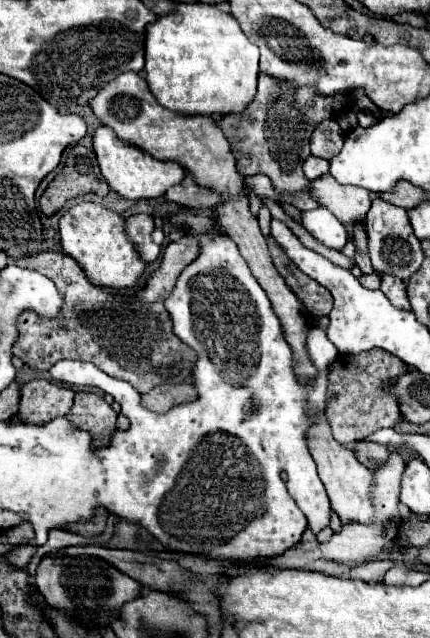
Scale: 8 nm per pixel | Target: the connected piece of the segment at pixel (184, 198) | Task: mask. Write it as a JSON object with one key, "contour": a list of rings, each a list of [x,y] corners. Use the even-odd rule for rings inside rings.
{"contour":[[[189,174],[183,178],[183,182],[171,186],[165,192],[165,198],[185,208],[213,208],[213,204],[217,204],[219,200],[219,196],[213,194],[213,190],[197,186]]]}

